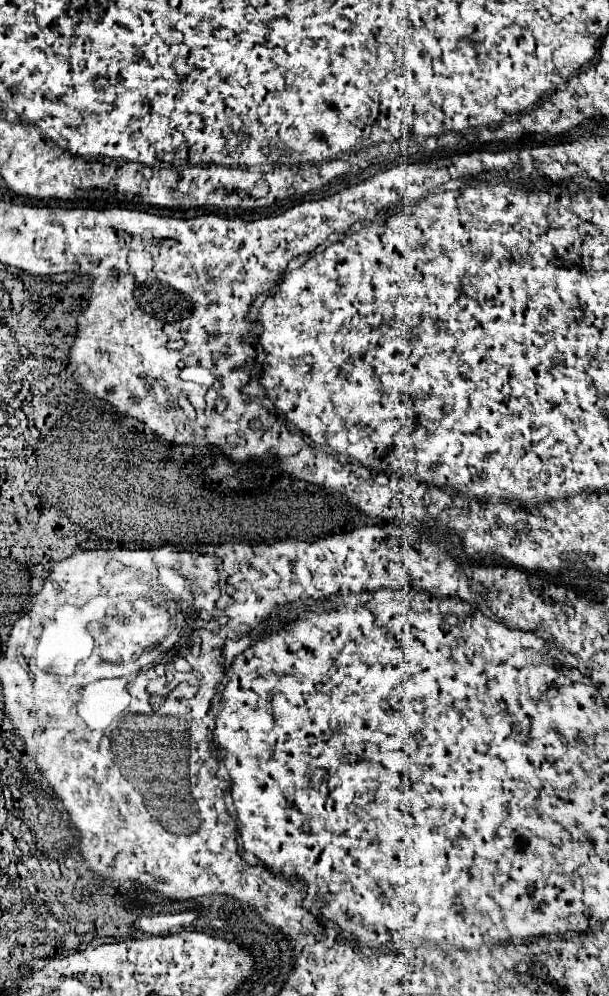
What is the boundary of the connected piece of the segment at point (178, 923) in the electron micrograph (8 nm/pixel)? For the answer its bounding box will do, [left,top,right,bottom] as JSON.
[133,910,198,935]

